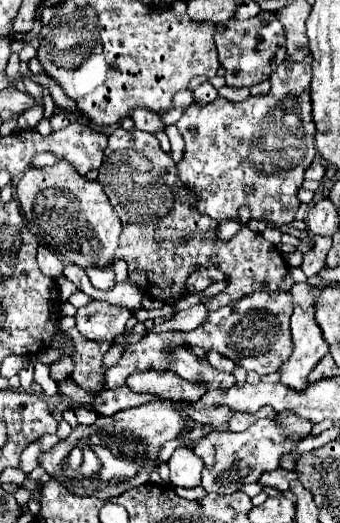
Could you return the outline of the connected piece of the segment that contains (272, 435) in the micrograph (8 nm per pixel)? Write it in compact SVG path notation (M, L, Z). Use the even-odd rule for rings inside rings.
M262 419L250 425L242 433L230 433L226 429L212 429L206 437L202 437L194 445L194 453L198 453L204 459L204 471L202 471L202 487L206 493L218 493L218 495L232 495L242 485L258 483L260 475L266 471L274 471L278 467L278 461L284 453L288 453L296 443L286 441L282 437L282 429L274 419Z

